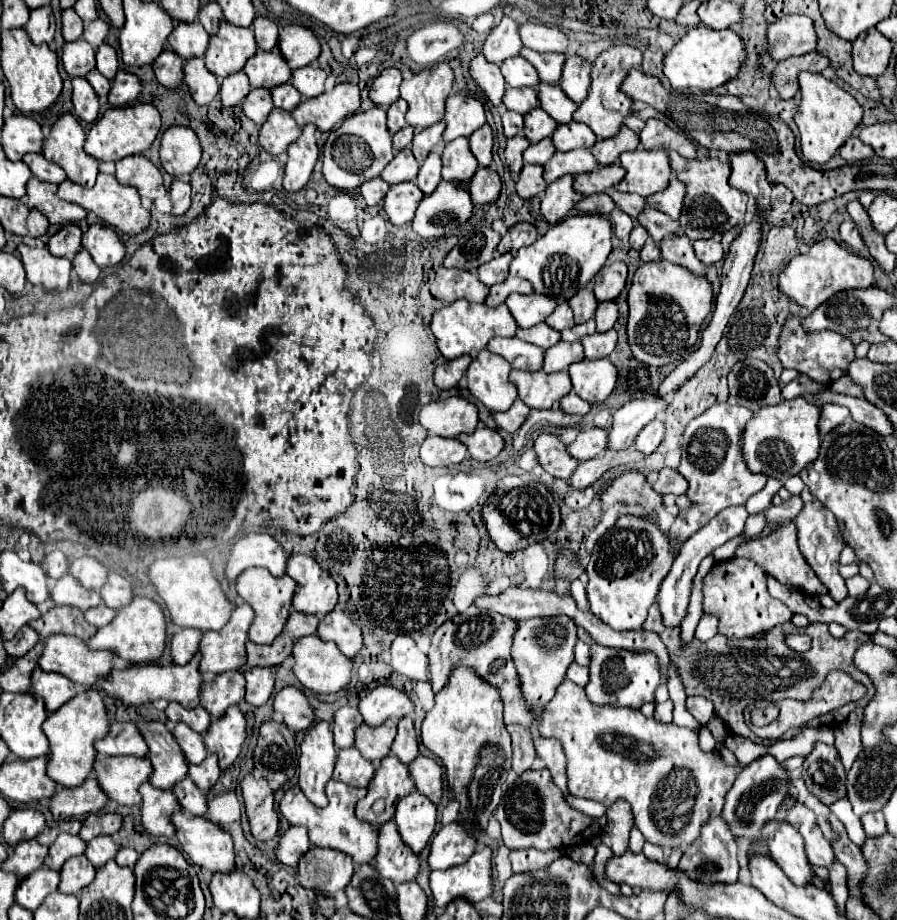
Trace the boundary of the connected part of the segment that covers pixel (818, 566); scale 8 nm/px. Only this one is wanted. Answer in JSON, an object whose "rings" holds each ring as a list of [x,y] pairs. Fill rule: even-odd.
{"rings":[[[810,501],[802,507],[800,515],[794,519],[796,527],[798,527],[798,545],[800,545],[800,551],[804,555],[804,559],[810,563],[810,567],[816,571],[818,579],[822,579],[822,583],[826,585],[830,597],[840,603],[846,595],[848,595],[848,589],[844,585],[844,579],[840,577],[838,573],[838,555],[840,551],[844,549],[844,539],[838,531],[838,523],[836,523],[836,517],[832,515],[832,511],[828,511],[820,501]]]}

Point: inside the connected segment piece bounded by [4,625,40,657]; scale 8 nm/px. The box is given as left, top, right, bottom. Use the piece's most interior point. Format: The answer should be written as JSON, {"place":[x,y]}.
{"place":[25,639]}

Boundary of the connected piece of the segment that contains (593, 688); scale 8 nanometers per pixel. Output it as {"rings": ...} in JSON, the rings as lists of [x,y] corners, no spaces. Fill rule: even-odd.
{"rings":[[[596,643],[590,647],[590,679],[586,683],[586,695],[592,703],[640,709],[644,703],[654,701],[654,685],[660,684],[659,666],[654,655],[616,651]]]}

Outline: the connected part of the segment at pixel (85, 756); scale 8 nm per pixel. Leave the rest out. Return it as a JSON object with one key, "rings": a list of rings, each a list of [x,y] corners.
{"rings":[[[88,689],[60,709],[50,713],[42,723],[42,731],[50,743],[50,759],[48,759],[48,777],[64,787],[78,787],[84,783],[88,773],[92,771],[92,763],[96,759],[96,751],[92,749],[92,741],[104,737],[108,733],[108,717],[100,691]]]}

